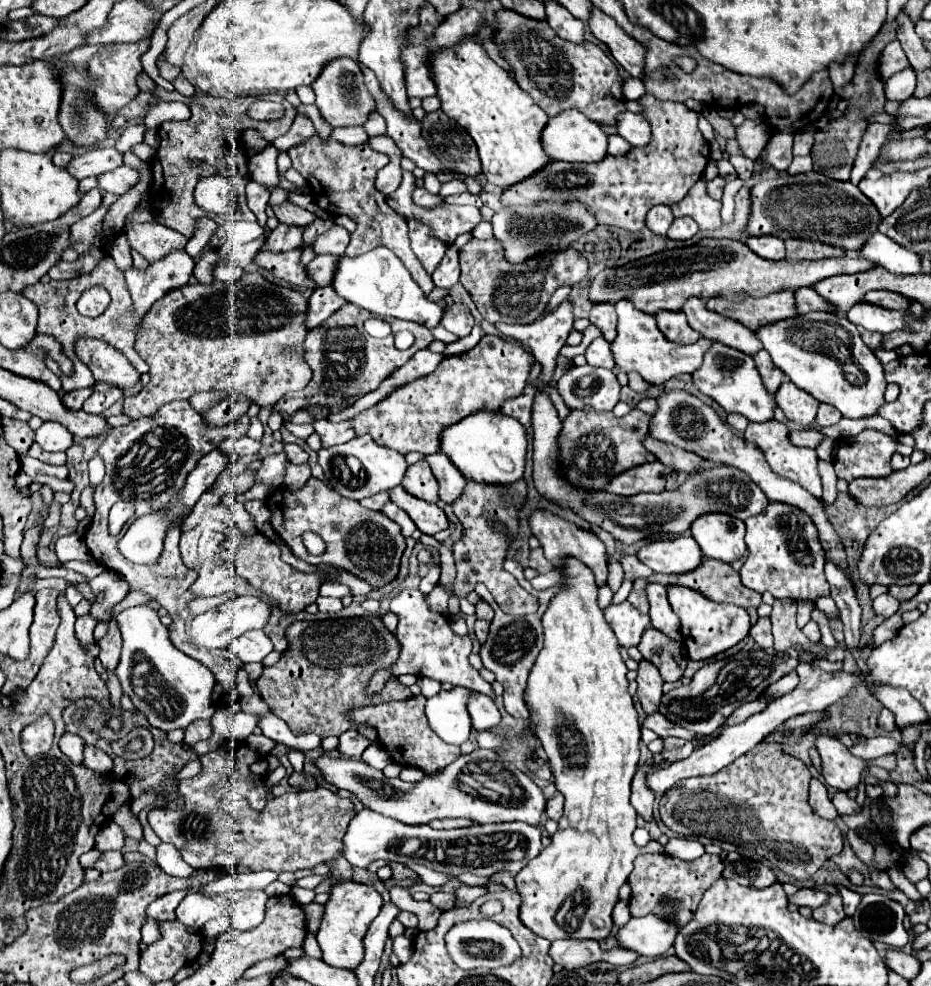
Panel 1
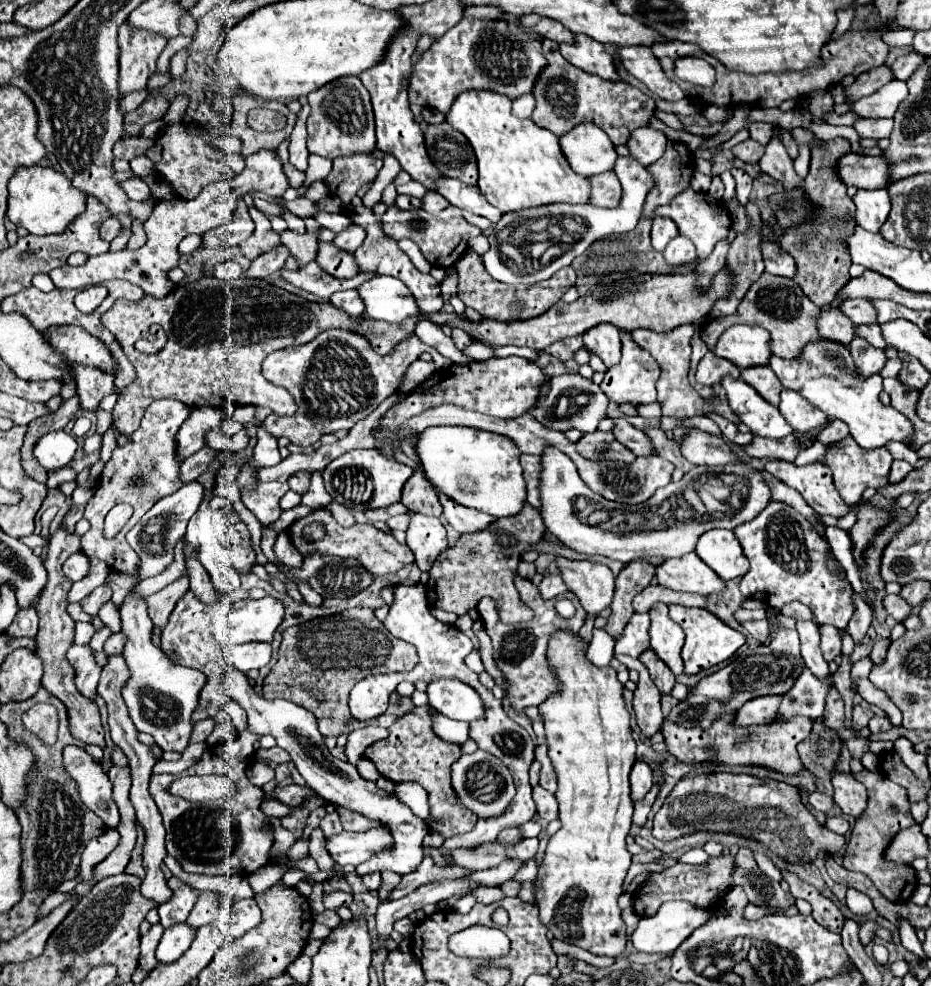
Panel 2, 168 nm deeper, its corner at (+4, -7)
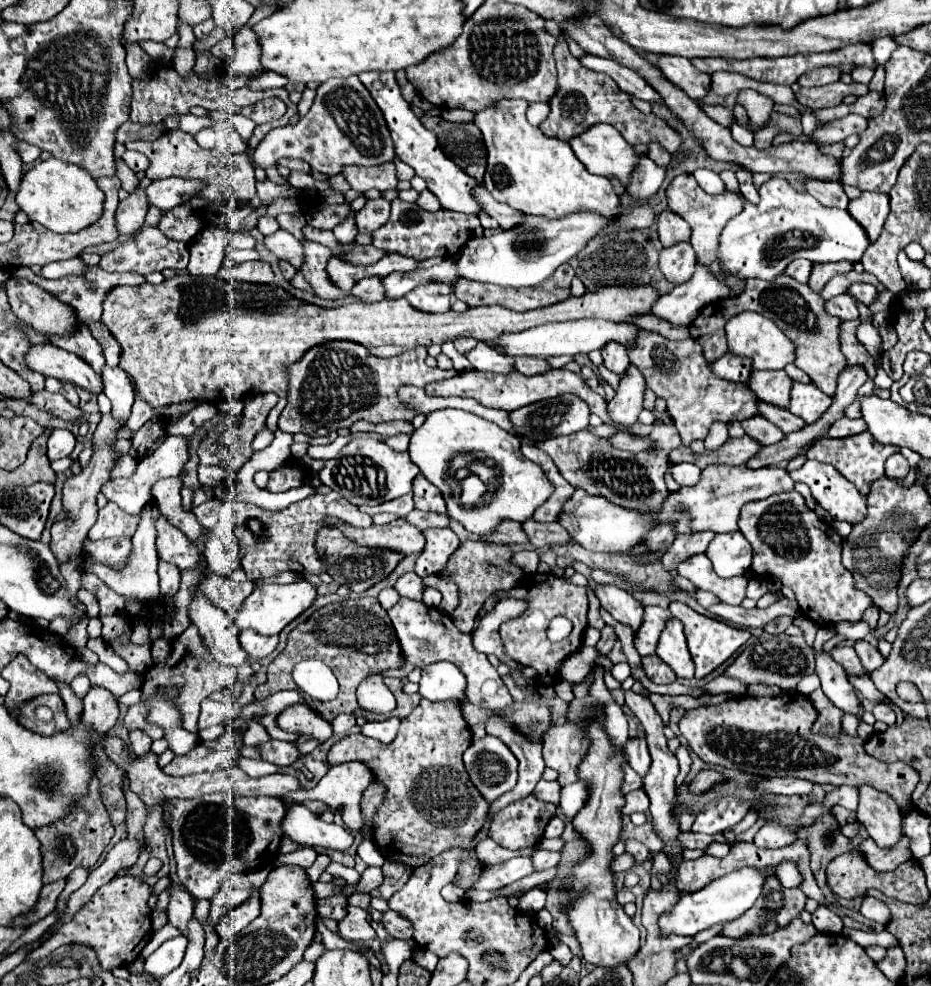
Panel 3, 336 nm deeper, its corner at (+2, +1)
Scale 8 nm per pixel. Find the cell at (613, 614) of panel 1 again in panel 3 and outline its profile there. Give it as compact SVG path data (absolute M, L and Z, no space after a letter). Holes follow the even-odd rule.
M645 606L643 622L641 622L639 630L635 632L635 648L641 656L655 652L659 634L661 634L669 616L671 616L669 610L663 610L659 606Z

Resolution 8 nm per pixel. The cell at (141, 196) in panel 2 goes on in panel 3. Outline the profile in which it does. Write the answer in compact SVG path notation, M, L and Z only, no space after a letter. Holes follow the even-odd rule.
M163 178L163 180L153 180L145 188L145 194L147 194L147 200L151 206L159 208L161 212L167 212L167 210L183 204L191 196L195 196L199 192L199 186L203 186L203 184L183 180L183 178Z

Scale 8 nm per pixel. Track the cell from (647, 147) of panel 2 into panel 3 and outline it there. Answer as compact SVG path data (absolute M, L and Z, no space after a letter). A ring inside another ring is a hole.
M649 142L647 144L647 148L649 148L649 152L647 152L647 156L655 162L655 164L659 164L659 166L663 166L663 164L669 164L669 152L665 150L665 154L663 154L663 146L659 144L659 142Z

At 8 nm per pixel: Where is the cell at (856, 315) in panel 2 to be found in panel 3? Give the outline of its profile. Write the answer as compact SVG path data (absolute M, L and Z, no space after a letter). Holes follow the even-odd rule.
M839 294L831 300L827 300L827 312L837 316L839 320L857 320L859 318L857 302L851 294Z

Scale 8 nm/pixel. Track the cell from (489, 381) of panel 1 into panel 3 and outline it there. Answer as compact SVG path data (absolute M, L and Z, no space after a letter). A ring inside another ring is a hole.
M561 368L561 370L549 370L545 374L533 374L533 376L525 376L521 374L519 370L511 370L509 374L493 374L493 372L479 372L479 370L469 370L469 372L461 372L449 380L439 380L439 382L431 382L425 386L425 392L427 396L465 396L465 398L473 398L477 402L481 402L483 406L489 406L489 408L499 408L499 410L507 410L507 412L513 412L517 408L523 408L527 404L533 404L533 402L539 402L539 400L547 400L547 398L555 398L559 394L565 394L565 392L573 392L573 394L579 394L579 398L583 398L591 412L597 414L607 426L613 426L617 428L619 432L629 432L631 426L623 426L623 424L617 424L613 422L613 418L609 416L607 412L607 402L603 396L599 396L597 392L593 392L585 382L583 378L579 378L577 374Z

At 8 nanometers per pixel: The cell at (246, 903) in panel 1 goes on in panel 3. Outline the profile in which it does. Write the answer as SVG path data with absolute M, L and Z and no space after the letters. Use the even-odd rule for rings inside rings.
M253 894L249 900L245 900L237 908L233 908L217 928L219 938L229 938L229 936L235 936L237 932L241 932L249 922L253 922L259 916L259 908L261 908L261 902L259 902L257 894Z

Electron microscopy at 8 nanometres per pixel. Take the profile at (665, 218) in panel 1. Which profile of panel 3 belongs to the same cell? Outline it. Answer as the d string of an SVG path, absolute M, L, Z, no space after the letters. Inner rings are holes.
M663 210L659 214L657 232L659 232L659 240L661 240L663 248L669 248L683 240L689 240L689 236L691 236L691 228L687 226L687 222L671 210Z

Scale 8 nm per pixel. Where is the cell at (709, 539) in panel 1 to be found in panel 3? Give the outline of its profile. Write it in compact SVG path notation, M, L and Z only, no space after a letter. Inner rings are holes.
M739 532L715 534L705 554L721 578L745 574L751 566L751 544Z

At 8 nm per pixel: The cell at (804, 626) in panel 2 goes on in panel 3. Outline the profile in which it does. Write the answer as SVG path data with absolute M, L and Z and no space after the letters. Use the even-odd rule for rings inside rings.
M827 652L815 654L815 674L821 680L821 690L825 696L843 712L855 714L859 708L859 698L855 688L849 684L847 672L837 664Z

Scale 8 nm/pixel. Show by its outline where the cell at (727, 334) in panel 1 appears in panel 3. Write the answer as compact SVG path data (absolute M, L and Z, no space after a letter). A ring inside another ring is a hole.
M757 312L737 314L735 318L727 322L725 332L727 332L727 342L729 342L729 354L749 358L755 370L781 370L795 360L793 342L775 326L775 322L763 318Z

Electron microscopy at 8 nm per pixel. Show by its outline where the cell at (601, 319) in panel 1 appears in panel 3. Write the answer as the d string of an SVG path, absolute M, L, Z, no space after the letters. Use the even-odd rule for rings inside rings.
M607 342L607 344L601 348L601 354L603 354L605 366L607 366L611 372L615 372L617 376L621 376L623 370L629 366L627 352L625 352L625 348L623 348L619 342Z

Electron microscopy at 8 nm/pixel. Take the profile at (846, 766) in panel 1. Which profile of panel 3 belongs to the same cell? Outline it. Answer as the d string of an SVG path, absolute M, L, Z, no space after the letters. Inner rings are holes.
M859 786L859 806L857 806L857 820L867 828L869 836L877 842L877 846L891 846L903 834L901 830L901 812L895 806L893 798L887 794L871 788Z

